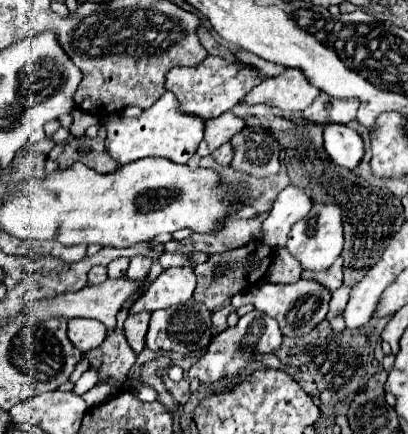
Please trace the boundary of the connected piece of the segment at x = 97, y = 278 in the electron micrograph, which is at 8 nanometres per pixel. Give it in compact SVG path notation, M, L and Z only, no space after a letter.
M92 266L92 270L88 272L88 284L102 284L106 278L106 266Z

